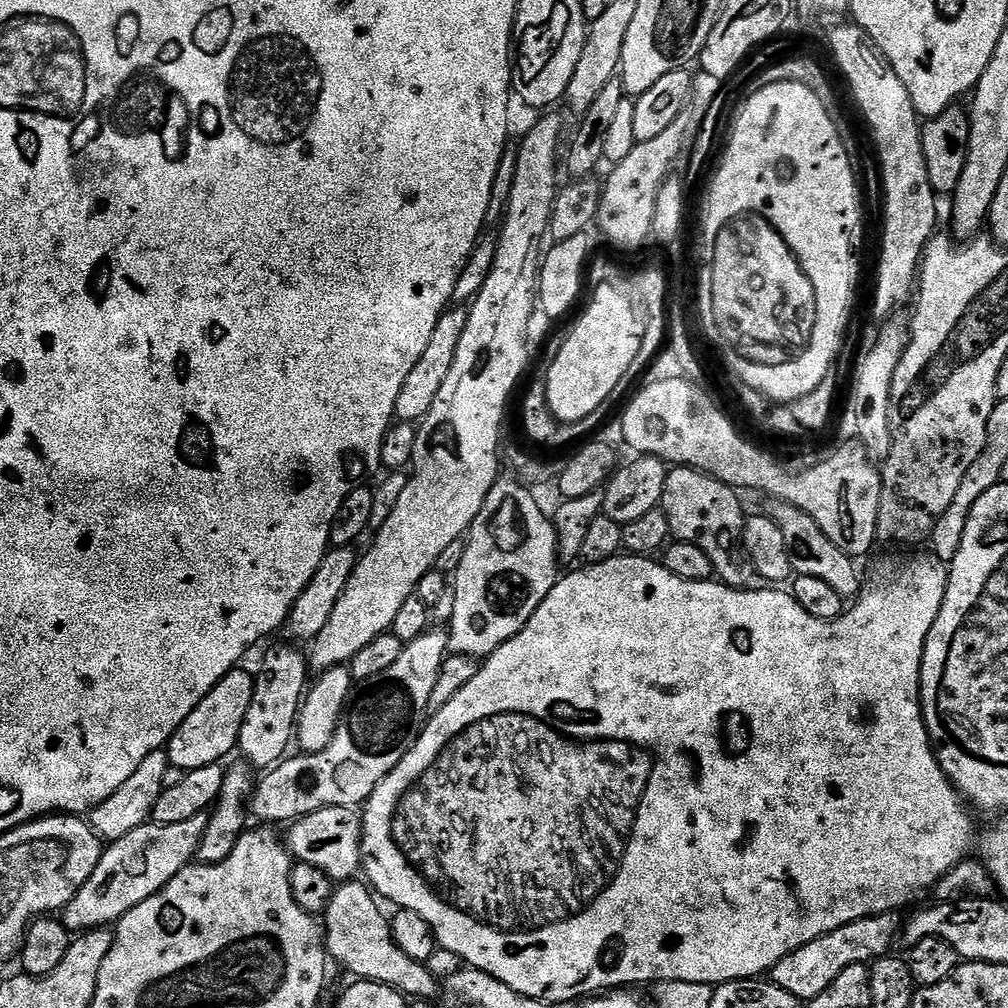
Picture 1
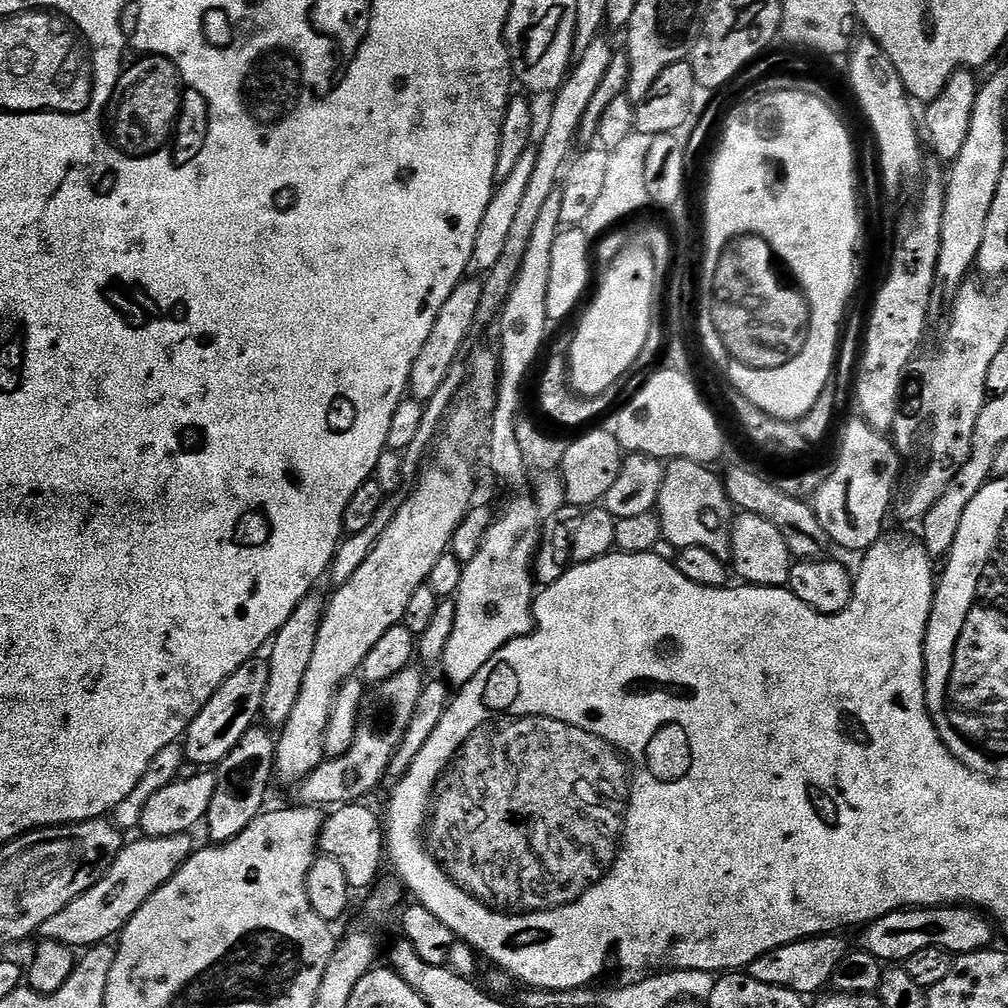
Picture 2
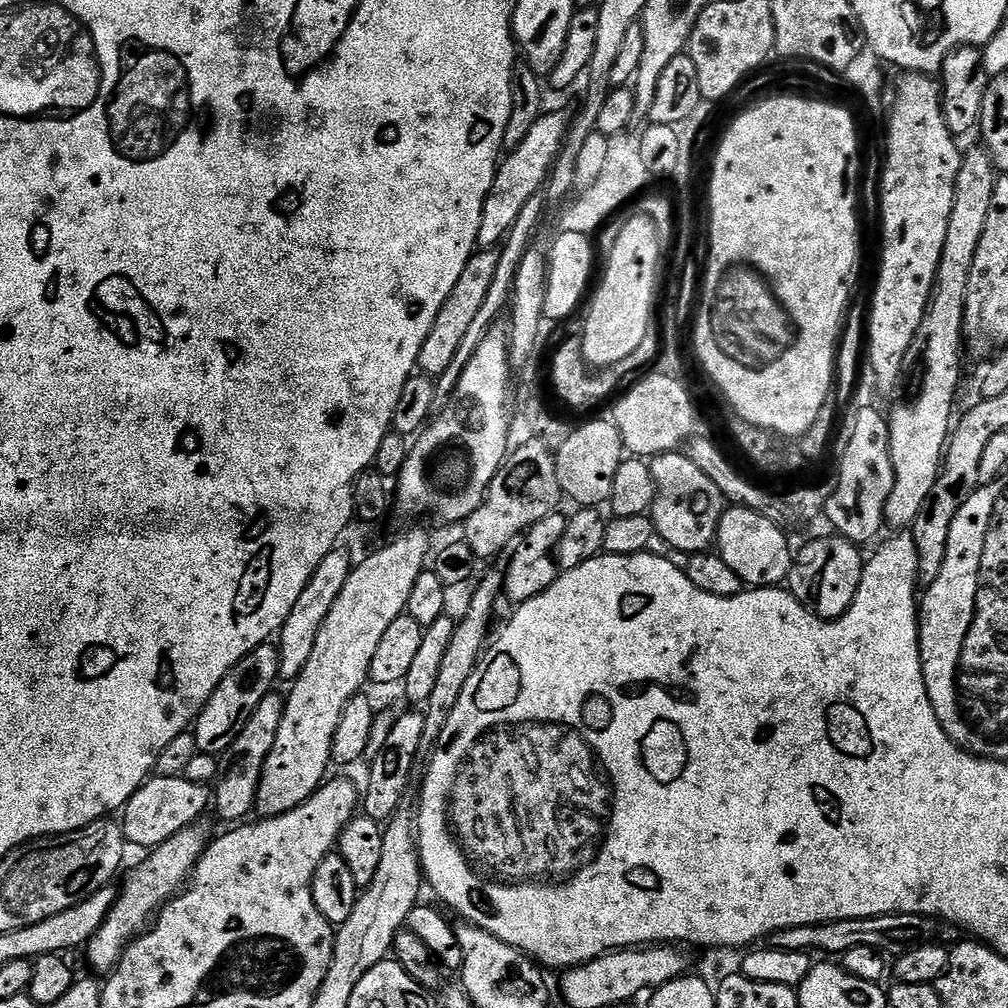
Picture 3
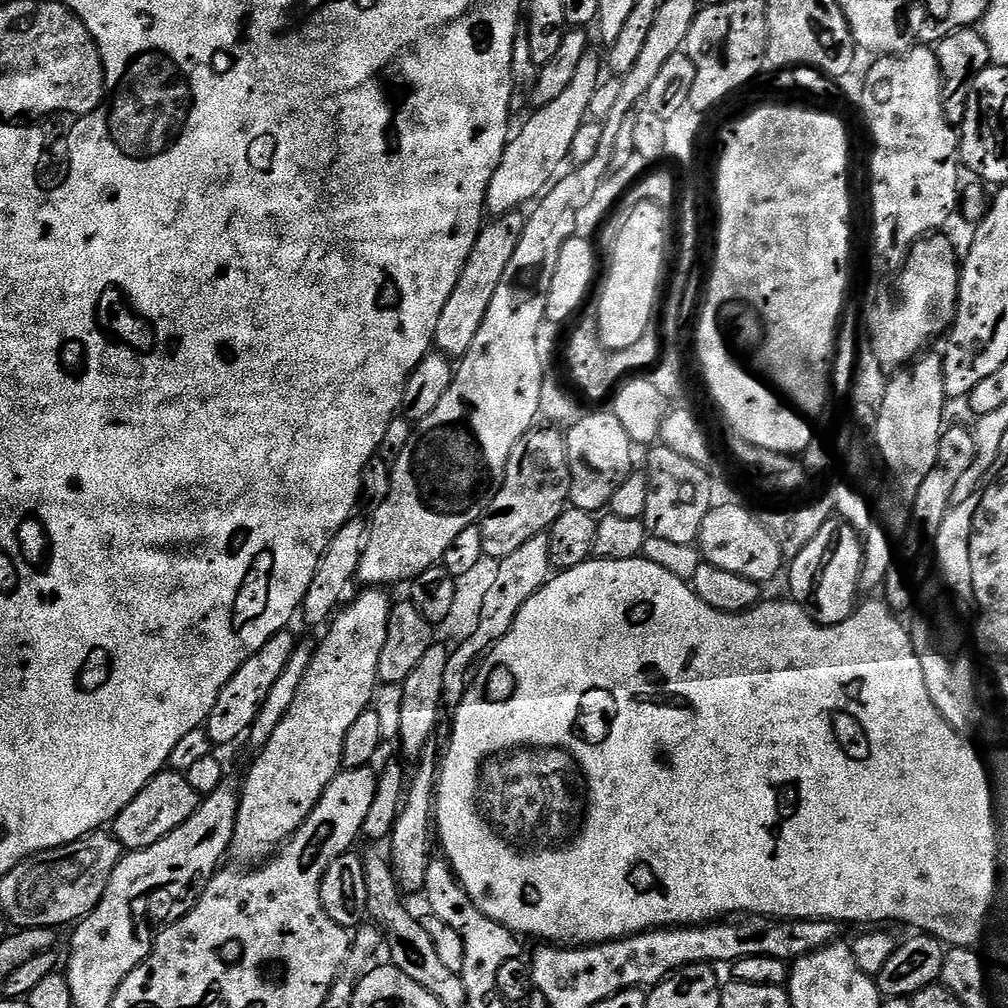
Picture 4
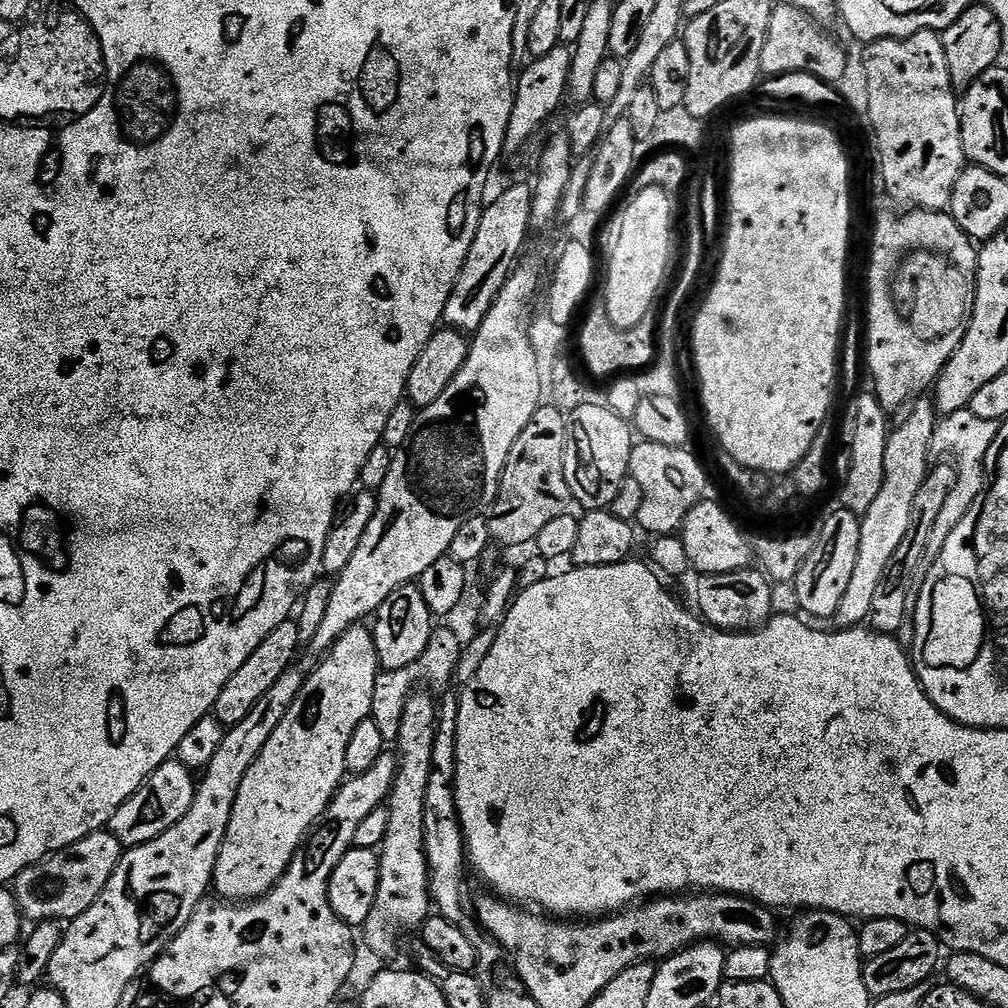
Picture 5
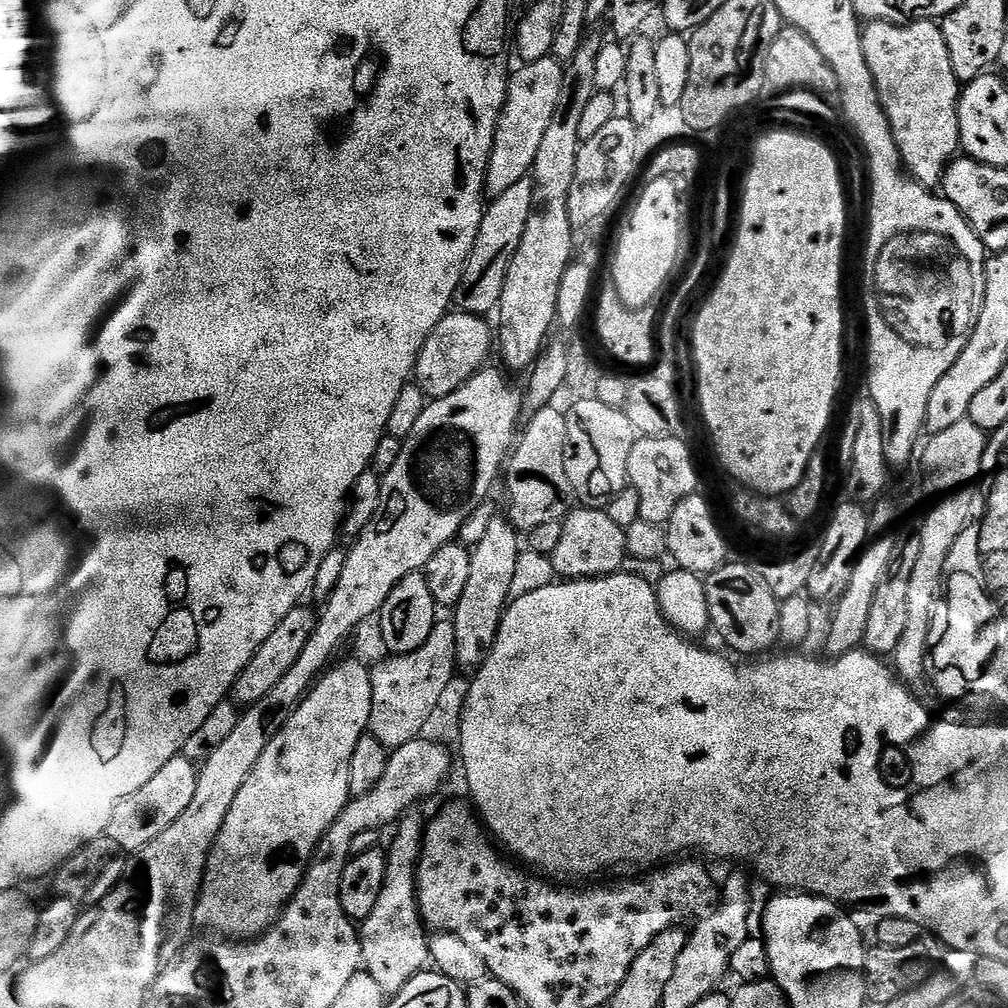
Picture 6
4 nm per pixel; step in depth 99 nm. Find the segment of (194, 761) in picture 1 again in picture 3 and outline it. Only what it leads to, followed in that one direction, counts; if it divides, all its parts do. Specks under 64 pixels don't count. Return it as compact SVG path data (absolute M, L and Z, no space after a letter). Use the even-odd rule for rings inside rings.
M275 643L259 644L222 682L218 682L218 690L210 694L206 706L196 717L194 725L194 735L196 738L196 751L203 754L204 752L212 758L219 757L220 753L226 751L230 742L242 734L242 726L250 722L250 714L254 714L255 708L277 687L280 680L280 650Z

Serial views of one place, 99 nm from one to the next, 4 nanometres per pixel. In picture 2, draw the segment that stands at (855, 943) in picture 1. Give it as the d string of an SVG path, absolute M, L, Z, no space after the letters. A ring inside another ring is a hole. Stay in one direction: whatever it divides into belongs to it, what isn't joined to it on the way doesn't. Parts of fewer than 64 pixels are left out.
M840 934L809 936L806 940L775 948L754 958L754 962L748 964L747 975L752 976L758 982L766 982L766 986L785 988L791 992L797 992L798 995L805 998L815 997L829 987L834 974L834 966L838 966L838 962L842 962L846 951L842 937L843 935Z

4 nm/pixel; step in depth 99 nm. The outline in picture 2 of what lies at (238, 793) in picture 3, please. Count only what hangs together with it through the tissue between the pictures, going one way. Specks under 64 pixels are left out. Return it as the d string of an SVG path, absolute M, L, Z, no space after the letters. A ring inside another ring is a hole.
M253 726L246 730L246 734L242 734L242 738L238 738L234 750L230 750L230 754L226 754L226 758L215 765L214 798L210 798L206 817L212 844L225 844L238 838L238 834L242 834L242 830L246 830L246 826L250 826L250 822L254 822L254 818L265 811L268 783L274 780L276 742L277 737L267 727Z

